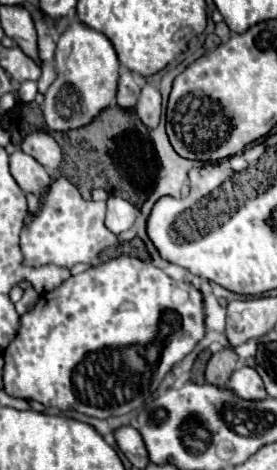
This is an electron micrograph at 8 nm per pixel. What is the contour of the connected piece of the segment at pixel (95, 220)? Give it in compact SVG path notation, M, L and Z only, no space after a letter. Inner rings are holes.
M46 193L38 213L24 225L20 235L20 247L26 265L56 263L72 269L76 263L90 263L106 247L116 245L116 235L104 227L106 203L84 201L80 193Z

